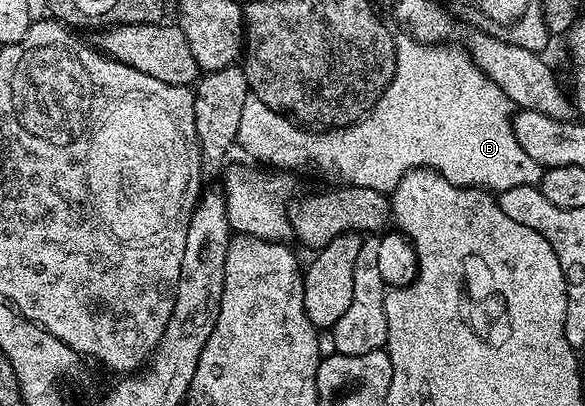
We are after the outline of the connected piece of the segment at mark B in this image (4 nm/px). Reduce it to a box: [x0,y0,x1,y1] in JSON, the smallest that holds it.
[237,34,544,193]

